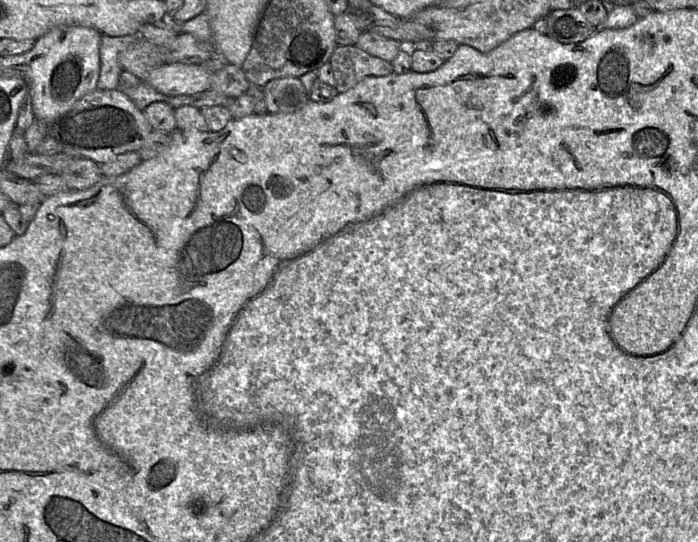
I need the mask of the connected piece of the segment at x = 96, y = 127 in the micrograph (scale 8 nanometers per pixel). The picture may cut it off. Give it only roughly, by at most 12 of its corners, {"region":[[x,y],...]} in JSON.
{"region":[[96,88],[48,123],[57,153],[99,164],[152,130],[120,89]]}

